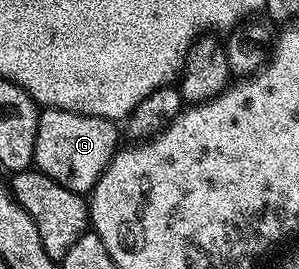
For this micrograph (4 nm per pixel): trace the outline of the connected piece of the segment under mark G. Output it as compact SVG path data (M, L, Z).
M44 108L38 118L38 134L34 138L36 171L46 174L46 178L54 178L54 182L58 182L58 186L66 186L66 190L91 193L92 187L118 151L116 128L113 121L97 116Z

